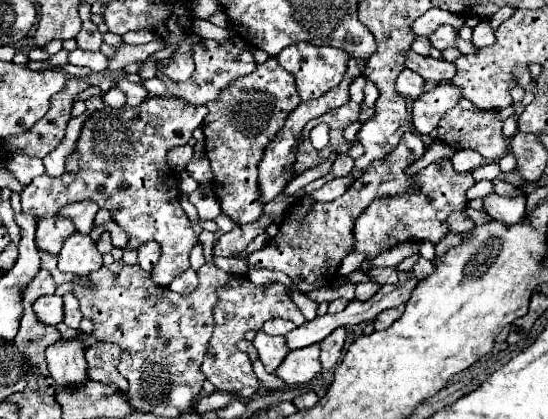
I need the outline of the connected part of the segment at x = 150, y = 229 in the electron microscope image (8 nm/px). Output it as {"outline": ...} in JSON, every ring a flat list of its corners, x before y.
{"outline":[[148,97,138,107,130,107,130,105,124,105,120,109,108,107,108,115,106,115,106,109,100,109,98,113,94,113,94,117,88,117,86,125,82,127,82,133,76,145,76,157,80,165,78,173,64,173,62,177,48,177,44,173,32,179,32,183,26,185,20,195,22,209,32,211,36,217,44,217,44,215,56,215,62,207,76,201,90,199,98,203,102,209,108,209,112,213,112,219,128,233,128,239,130,239,126,245,128,249,138,249,146,241,156,241,160,245,162,255,158,265,152,269,152,279,154,283,168,287,174,277,178,277,190,267,188,257,192,247,198,243,198,237,192,229,188,215,178,203,180,201,178,175,168,165,166,153,172,147,188,143,188,139,192,137,192,131,202,125,206,115,208,115,206,107,188,105,176,97]]}

